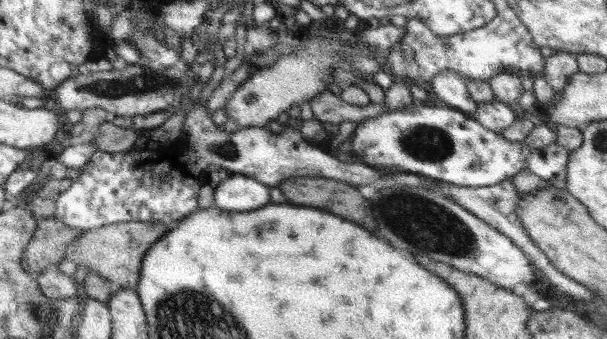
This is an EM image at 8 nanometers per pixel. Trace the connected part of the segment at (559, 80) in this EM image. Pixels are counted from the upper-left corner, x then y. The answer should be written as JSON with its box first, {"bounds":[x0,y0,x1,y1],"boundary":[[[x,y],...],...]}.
{"bounds":[543,51,578,93],"boundary":[[[557,51],[545,58],[543,76],[556,93],[563,91],[567,87],[570,77],[573,77],[577,71],[578,62],[575,53]]]}

